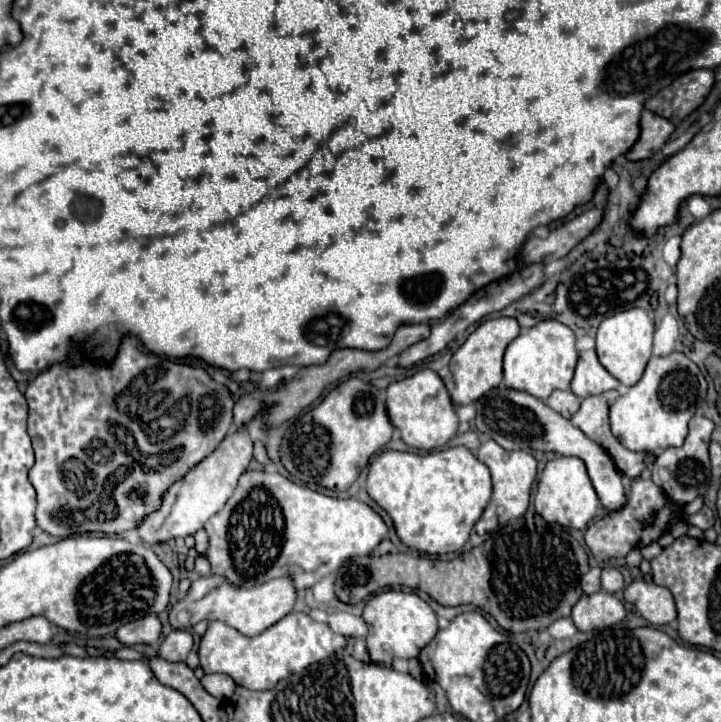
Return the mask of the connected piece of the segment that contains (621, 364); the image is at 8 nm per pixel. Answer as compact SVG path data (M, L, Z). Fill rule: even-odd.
M629 309L603 319L596 334L596 353L599 361L603 361L603 365L607 365L607 371L623 385L635 385L641 379L647 361L651 359L653 331L653 319L645 309Z

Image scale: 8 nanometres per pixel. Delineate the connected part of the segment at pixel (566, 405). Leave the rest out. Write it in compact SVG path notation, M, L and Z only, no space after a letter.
M565 389L565 391L553 391L547 399L545 399L545 403L553 409L553 411L557 411L557 413L561 413L563 417L571 417L573 413L577 413L579 411L579 405L581 405L581 399L573 393L573 391L569 391L569 389Z

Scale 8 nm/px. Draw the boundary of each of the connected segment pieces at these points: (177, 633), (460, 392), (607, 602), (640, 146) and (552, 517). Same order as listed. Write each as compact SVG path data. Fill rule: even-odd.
M173 629L159 647L159 657L167 661L185 661L193 647L193 637L189 631Z
M495 317L483 321L469 337L467 341L455 351L451 359L451 373L443 379L447 385L447 391L455 405L475 403L481 395L485 395L489 389L497 387L503 381L503 353L507 345L521 333L521 327L517 319L513 317Z
M599 591L593 595L583 595L575 603L571 619L579 631L605 629L625 619L625 607L615 595Z
M645 109L641 115L641 137L635 143L635 147L627 153L627 159L629 161L651 159L657 151L663 149L663 145L669 141L673 131L675 131L675 123Z
M579 457L551 459L539 477L533 505L547 523L559 523L569 529L585 529L593 521L599 507L599 499L587 475L585 463Z

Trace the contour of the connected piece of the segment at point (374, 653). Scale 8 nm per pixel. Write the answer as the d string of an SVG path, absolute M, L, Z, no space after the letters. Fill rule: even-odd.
M383 591L375 597L371 597L365 603L363 619L369 627L367 635L367 651L373 663L391 665L393 659L413 659L419 655L419 651L435 637L437 633L437 615L429 607L427 601L423 601L413 591Z

